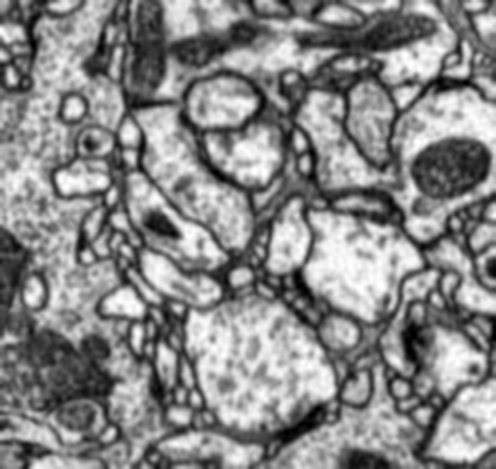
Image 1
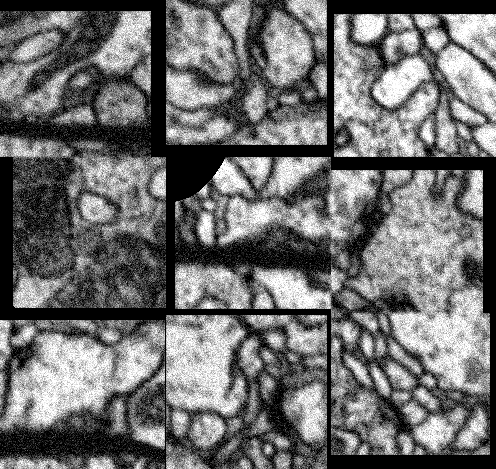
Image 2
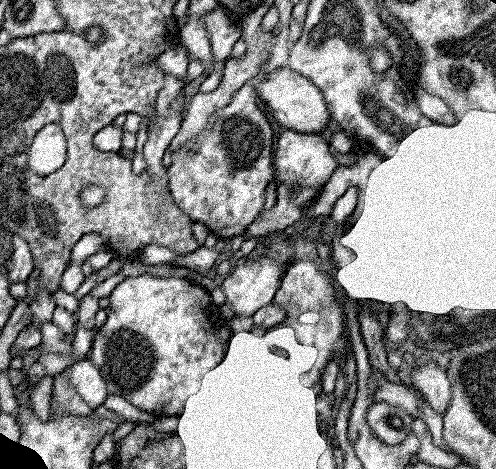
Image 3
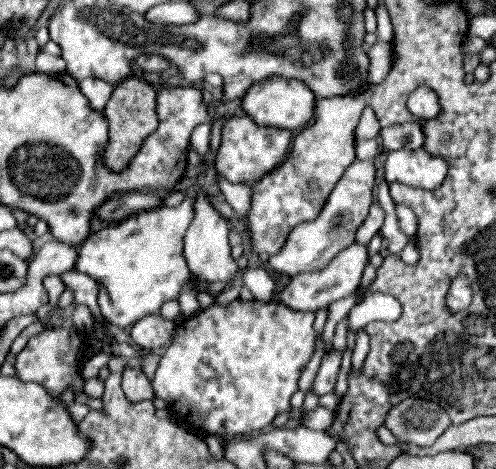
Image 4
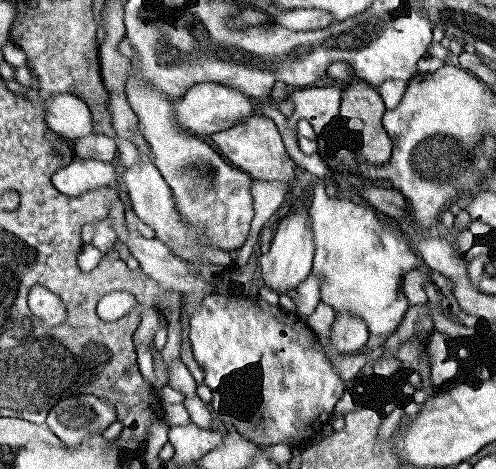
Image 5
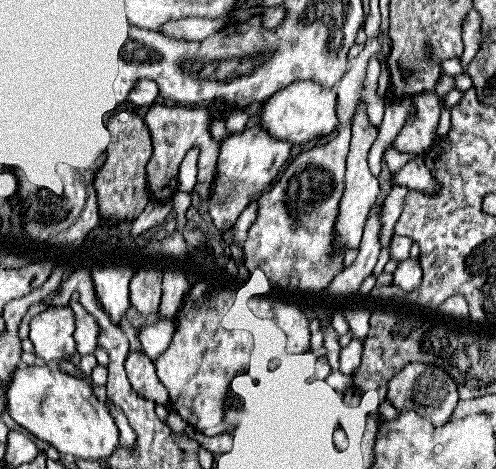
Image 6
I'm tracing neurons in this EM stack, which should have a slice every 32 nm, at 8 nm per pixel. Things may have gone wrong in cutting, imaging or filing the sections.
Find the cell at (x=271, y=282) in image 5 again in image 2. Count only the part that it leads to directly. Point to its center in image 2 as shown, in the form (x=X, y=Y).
(x=290, y=52)

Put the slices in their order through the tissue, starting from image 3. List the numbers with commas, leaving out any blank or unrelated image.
3, 6, 5, 2, 4, 1

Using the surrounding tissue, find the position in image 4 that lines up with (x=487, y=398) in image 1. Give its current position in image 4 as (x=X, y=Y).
(x=14, y=396)

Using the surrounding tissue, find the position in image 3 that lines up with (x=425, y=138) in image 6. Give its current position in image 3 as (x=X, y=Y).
(x=188, y=29)

